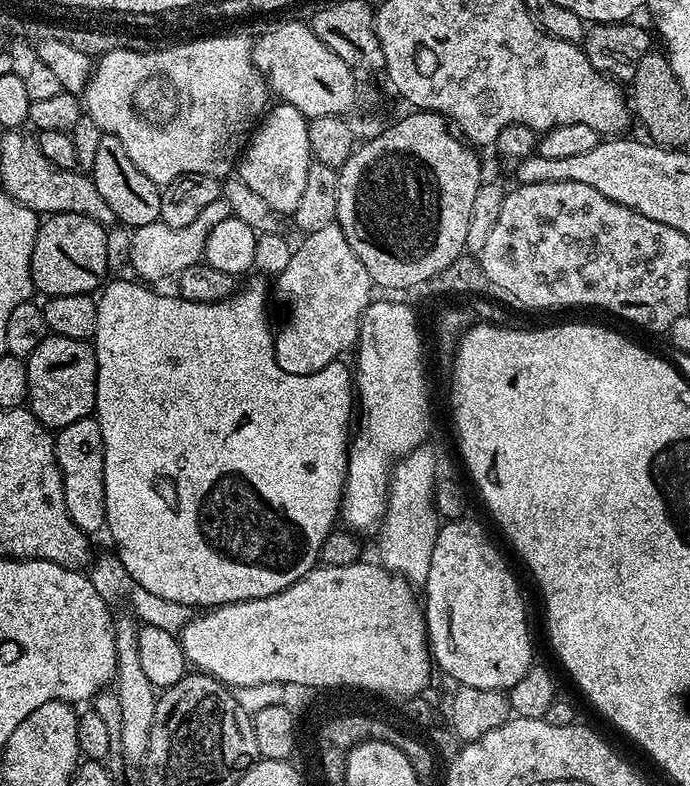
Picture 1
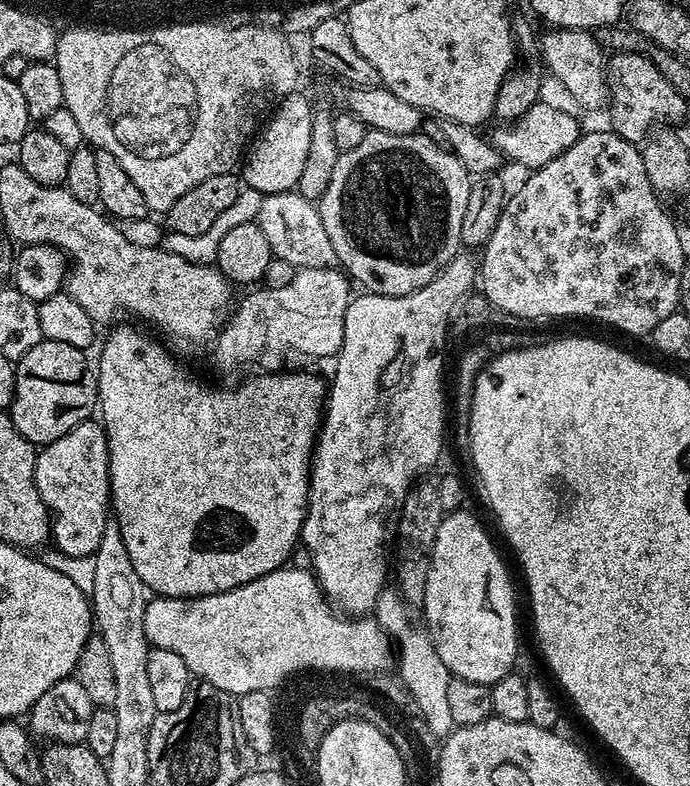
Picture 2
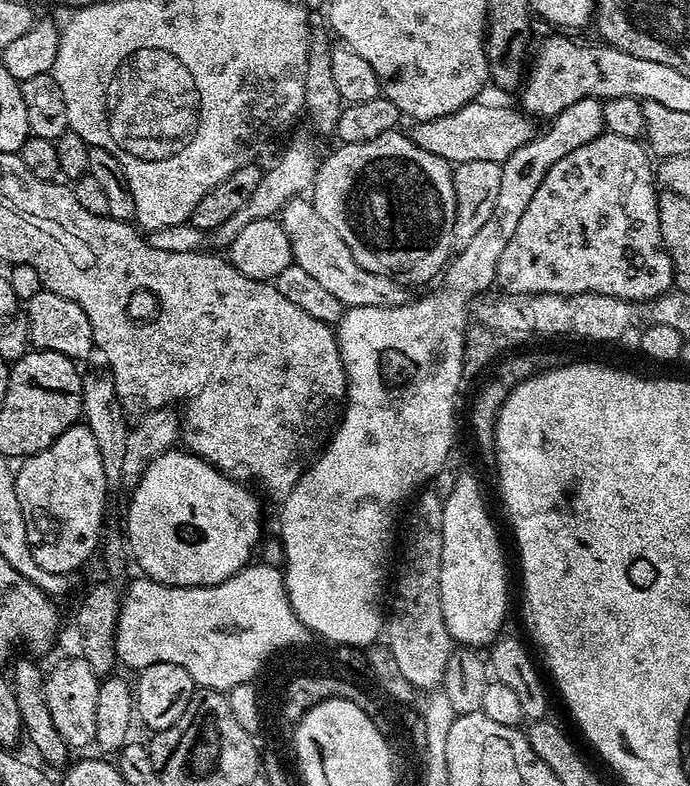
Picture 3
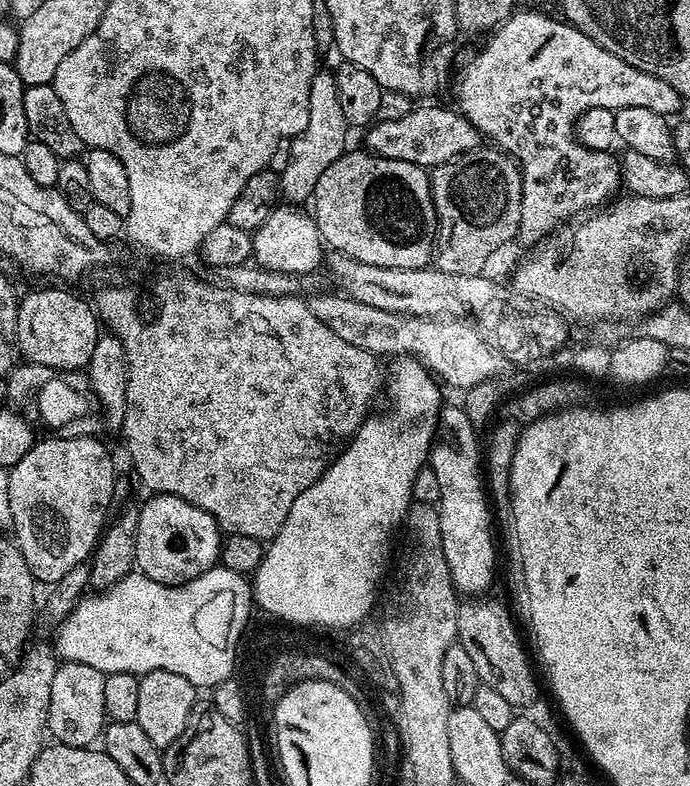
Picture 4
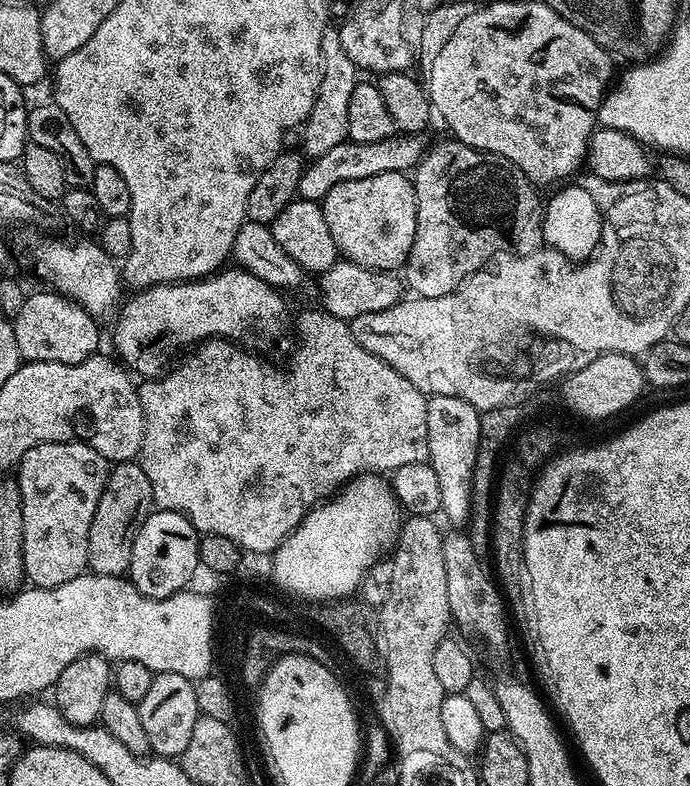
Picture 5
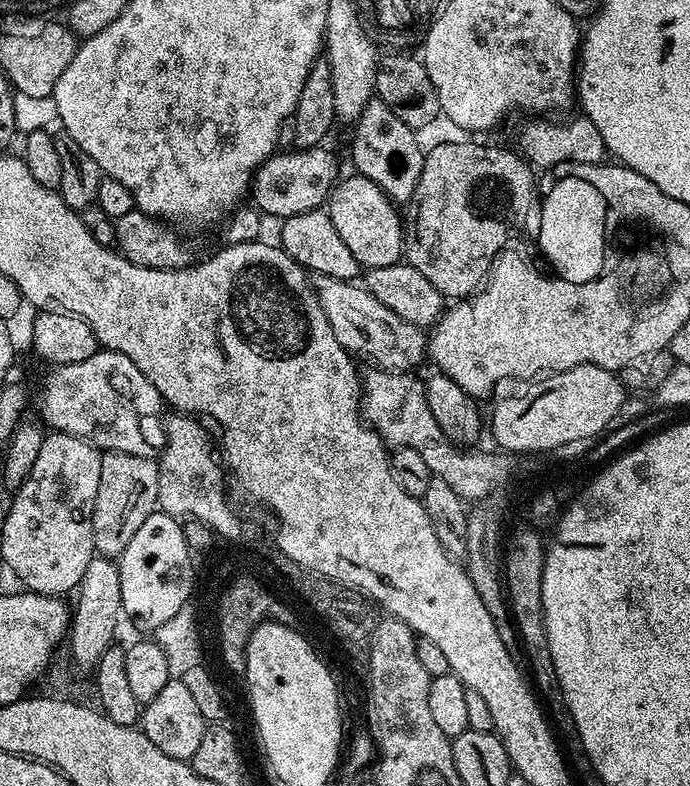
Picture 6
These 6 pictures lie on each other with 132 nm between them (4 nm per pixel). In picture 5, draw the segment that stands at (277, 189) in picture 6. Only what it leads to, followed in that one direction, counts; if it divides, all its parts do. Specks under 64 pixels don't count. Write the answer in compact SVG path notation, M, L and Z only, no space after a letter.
M394 134L382 142L354 142L344 140L338 146L326 150L326 154L315 157L305 167L300 179L299 195L305 200L323 201L324 195L338 182L354 182L358 178L374 178L374 174L386 174L387 172L411 173L420 163L426 144L420 141L416 134Z

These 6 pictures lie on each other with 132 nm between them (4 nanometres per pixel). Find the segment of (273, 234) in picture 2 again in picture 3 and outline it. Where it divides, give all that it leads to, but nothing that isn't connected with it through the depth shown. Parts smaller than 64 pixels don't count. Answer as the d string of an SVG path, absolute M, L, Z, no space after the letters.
M303 195L295 196L280 212L278 217L282 230L286 230L286 238L290 238L290 250L295 264L302 266L306 274L318 278L318 283L338 302L342 302L345 309L357 308L358 306L398 306L405 303L405 285L399 280L393 280L390 276L379 276L362 266L350 254L350 246L342 242L338 230L318 214L318 210L312 205L311 199Z

